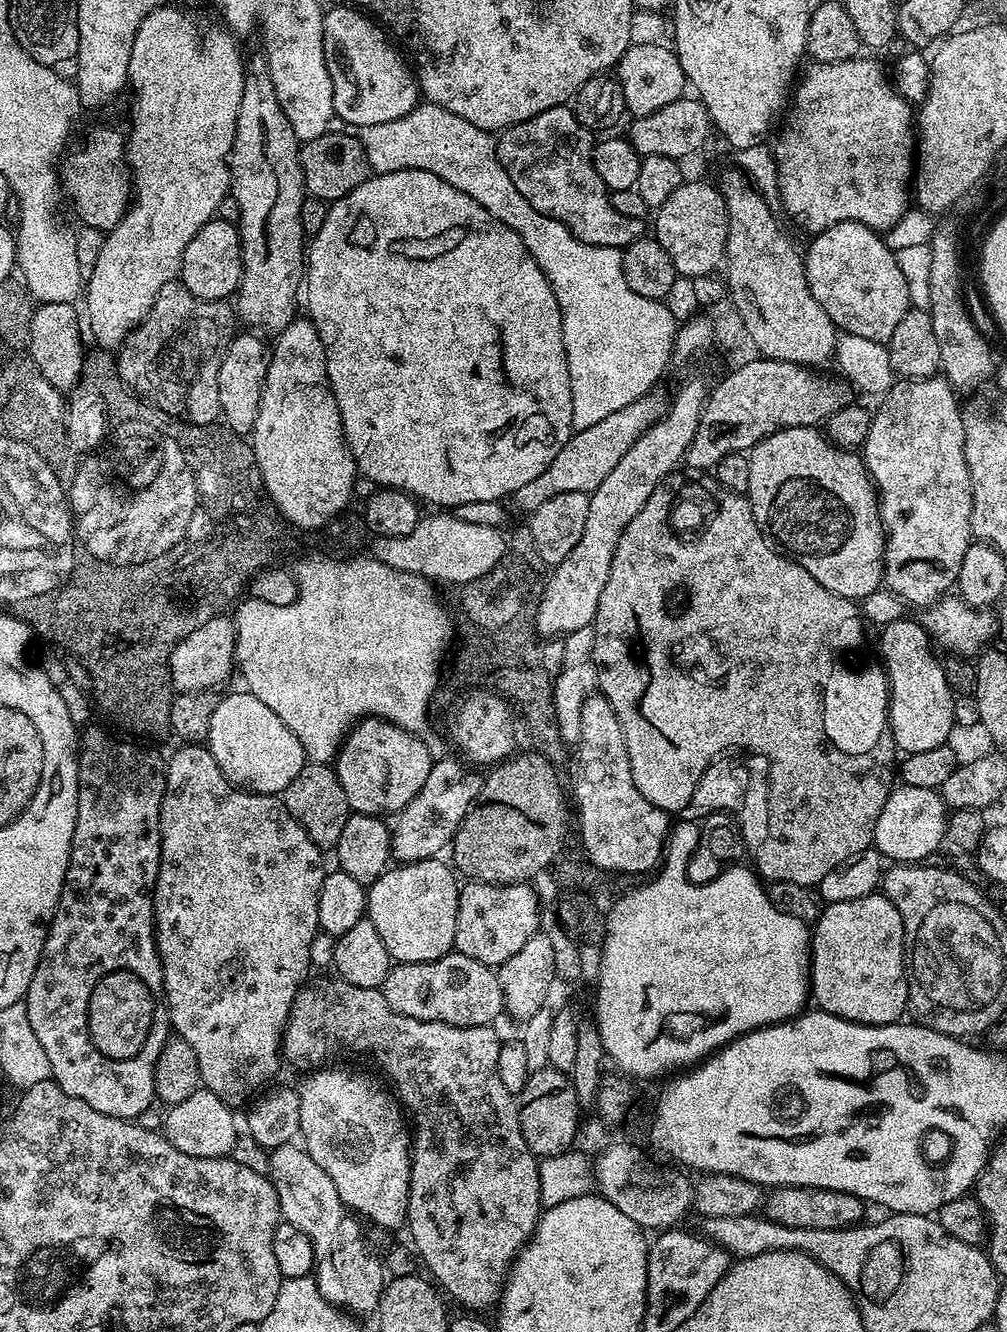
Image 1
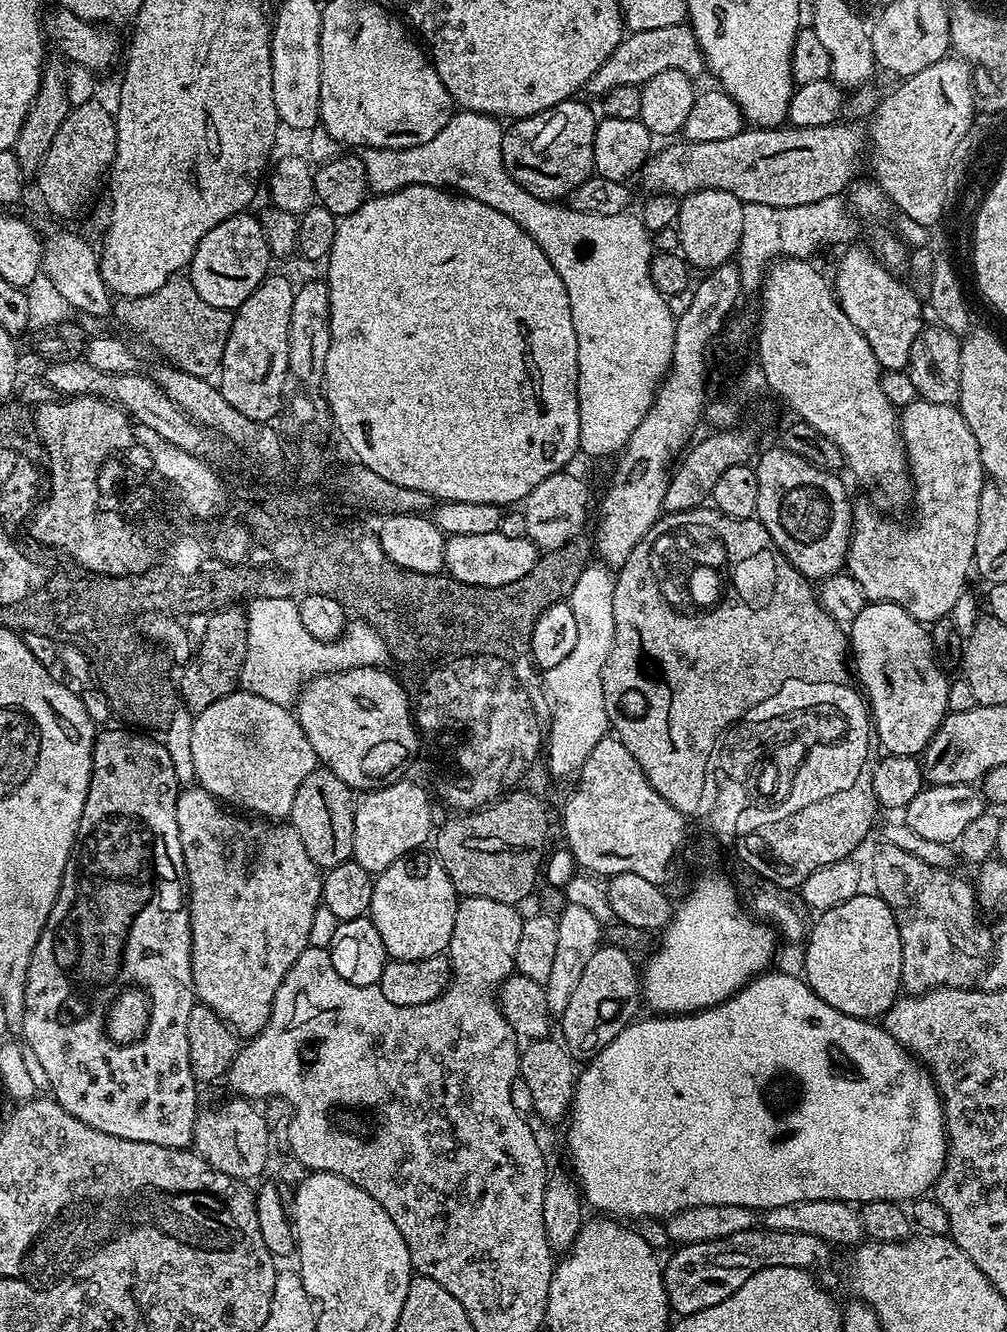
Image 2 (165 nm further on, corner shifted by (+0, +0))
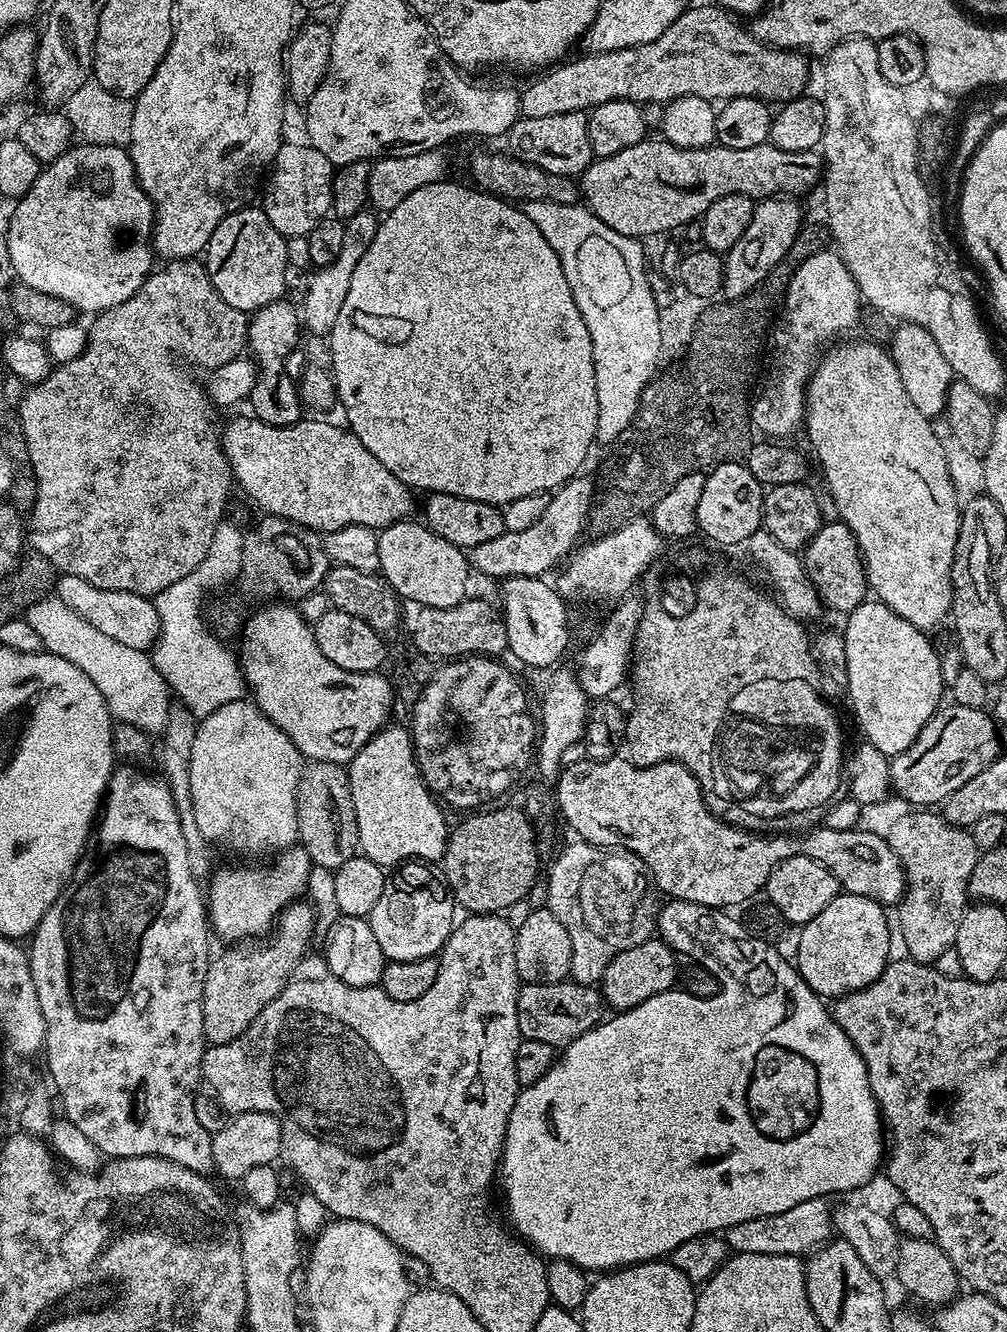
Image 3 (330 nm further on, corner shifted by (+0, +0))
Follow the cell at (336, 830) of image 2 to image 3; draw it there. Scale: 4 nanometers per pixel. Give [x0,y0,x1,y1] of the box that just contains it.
[296,760,360,868]

